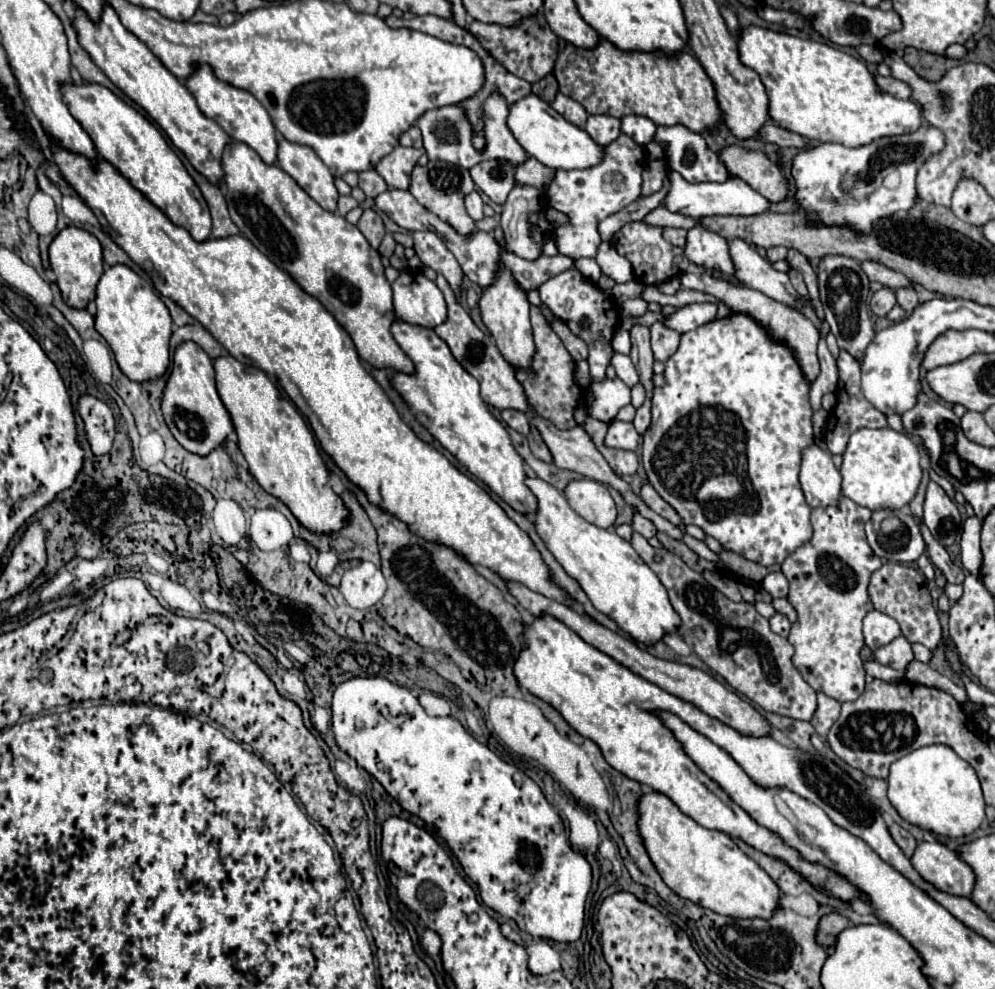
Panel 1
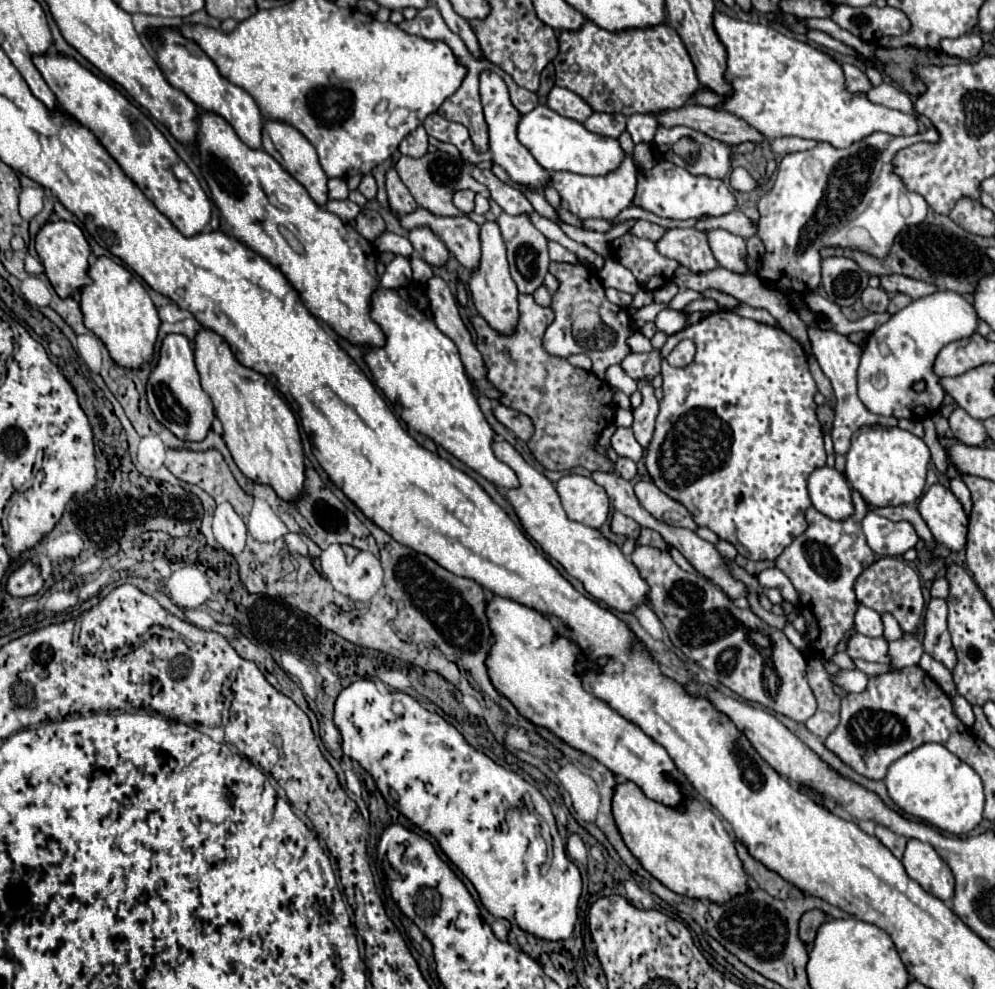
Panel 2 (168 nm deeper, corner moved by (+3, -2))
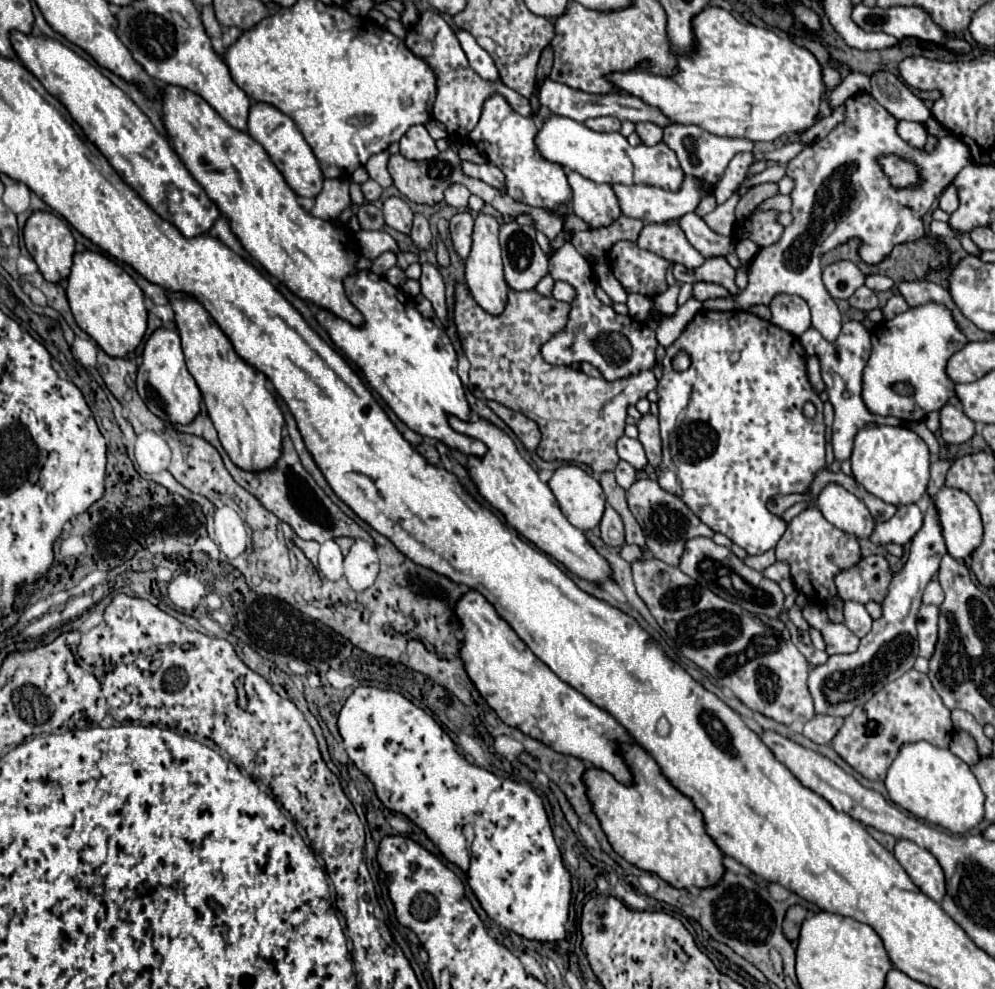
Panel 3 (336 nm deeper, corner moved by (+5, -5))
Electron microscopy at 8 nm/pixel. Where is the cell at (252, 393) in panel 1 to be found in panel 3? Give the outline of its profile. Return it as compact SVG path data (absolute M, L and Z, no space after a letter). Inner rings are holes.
M170 294L170 302L176 312L188 372L196 380L200 392L204 392L204 404L218 430L222 448L228 452L230 460L246 472L276 468L276 462L282 456L282 428L286 422L276 398L266 388L266 376L234 352L226 334L202 304L184 294Z

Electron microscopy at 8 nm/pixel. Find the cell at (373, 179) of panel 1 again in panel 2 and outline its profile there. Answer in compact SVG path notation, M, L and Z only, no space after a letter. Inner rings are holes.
M364 175L362 183L360 183L360 193L366 197L366 199L374 199L376 197L376 179L372 175Z

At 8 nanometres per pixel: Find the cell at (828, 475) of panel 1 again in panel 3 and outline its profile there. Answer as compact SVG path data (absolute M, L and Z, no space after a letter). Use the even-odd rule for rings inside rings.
M828 484L816 498L818 510L822 516L834 524L836 528L856 534L858 538L868 538L874 520L870 512L866 512L866 506L862 500L858 500L854 494L850 494L844 486L840 484Z

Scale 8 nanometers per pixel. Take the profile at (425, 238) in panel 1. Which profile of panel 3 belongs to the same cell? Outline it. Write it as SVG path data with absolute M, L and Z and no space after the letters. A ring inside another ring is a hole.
M420 214L414 216L414 226L412 226L410 238L412 238L412 242L416 244L418 250L428 250L430 248L432 232L430 232L430 224L424 216L420 216Z

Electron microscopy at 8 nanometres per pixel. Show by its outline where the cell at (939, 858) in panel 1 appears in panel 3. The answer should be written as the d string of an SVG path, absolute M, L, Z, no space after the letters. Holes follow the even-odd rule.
M898 840L894 848L894 856L912 882L932 900L942 902L946 894L944 886L944 870L940 868L938 860L922 846L910 840Z

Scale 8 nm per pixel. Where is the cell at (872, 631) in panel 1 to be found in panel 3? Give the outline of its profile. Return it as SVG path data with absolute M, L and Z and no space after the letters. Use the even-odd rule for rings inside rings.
M844 602L844 618L846 618L846 626L858 638L864 638L872 630L872 618L866 612L866 608L858 602Z

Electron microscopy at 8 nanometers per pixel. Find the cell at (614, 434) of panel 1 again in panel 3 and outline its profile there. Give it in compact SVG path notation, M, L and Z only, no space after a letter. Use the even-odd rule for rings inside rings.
M622 436L618 442L616 442L616 452L622 460L626 460L628 464L632 464L636 470L642 470L648 460L646 460L646 454L644 454L644 448L638 440L634 438L628 438L628 436Z

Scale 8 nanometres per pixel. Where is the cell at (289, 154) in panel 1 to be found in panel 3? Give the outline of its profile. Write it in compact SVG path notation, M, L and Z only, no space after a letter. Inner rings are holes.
M254 104L250 108L250 118L248 118L248 134L260 142L264 146L264 150L268 152L268 156L272 158L272 162L276 164L276 168L282 172L282 176L286 178L286 182L290 184L290 188L304 198L316 198L322 192L322 184L324 184L324 176L320 170L320 164L312 152L312 148L306 144L304 136L300 134L300 130L296 128L294 120L288 118L286 114L282 114L280 110L276 110L270 104Z

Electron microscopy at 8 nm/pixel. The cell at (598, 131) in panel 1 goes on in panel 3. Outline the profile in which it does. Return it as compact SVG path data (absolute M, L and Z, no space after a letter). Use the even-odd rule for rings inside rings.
M606 116L606 118L590 118L584 122L590 130L594 132L618 132L620 130L620 120Z

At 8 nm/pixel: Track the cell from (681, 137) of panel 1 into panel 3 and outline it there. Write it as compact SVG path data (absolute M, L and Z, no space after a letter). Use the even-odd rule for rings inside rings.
M672 124L664 130L664 140L662 140L670 150L676 152L678 156L678 162L684 170L684 174L692 174L692 176L698 176L698 178L704 178L704 180L710 180L712 184L716 184L730 160L740 154L740 152L752 152L754 148L754 142L748 140L748 138L724 138L724 136L714 136L706 130L702 130L700 126L684 126L684 124Z

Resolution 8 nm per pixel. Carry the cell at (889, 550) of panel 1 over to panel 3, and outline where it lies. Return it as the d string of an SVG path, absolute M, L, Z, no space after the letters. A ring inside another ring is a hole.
M916 504L898 506L898 512L890 520L878 522L874 526L870 542L874 546L888 546L890 542L906 546L914 538L914 534L922 528L922 520L924 516Z

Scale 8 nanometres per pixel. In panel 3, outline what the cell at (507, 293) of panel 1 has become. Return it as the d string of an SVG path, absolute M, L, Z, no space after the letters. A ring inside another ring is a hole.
M478 214L474 222L474 234L472 234L472 252L466 260L466 284L468 284L470 296L476 300L480 308L484 308L488 314L494 314L494 316L500 316L504 312L508 290L510 290L504 280L504 270L502 270L498 228L500 226L492 216Z

